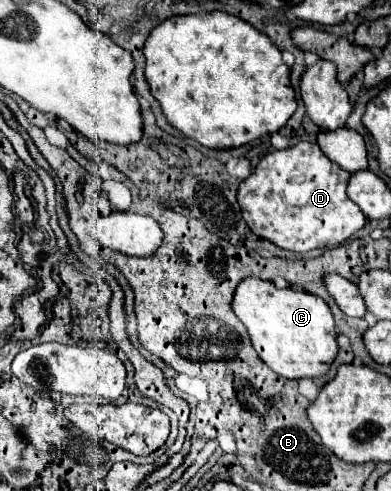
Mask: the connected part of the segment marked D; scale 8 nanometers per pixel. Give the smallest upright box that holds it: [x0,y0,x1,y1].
[238,141,366,253]

